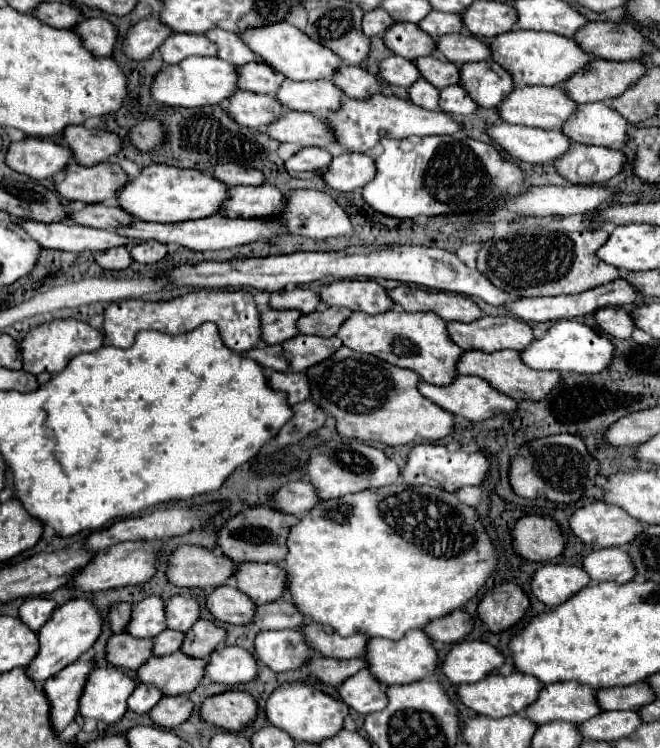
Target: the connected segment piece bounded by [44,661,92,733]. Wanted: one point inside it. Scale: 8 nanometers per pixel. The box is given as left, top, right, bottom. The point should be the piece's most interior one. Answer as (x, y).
(63, 691)

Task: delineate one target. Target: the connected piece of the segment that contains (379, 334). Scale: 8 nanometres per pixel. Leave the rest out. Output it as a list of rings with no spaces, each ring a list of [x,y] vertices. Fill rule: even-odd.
[[[388,311],[380,315],[352,313],[350,319],[340,327],[338,337],[342,343],[354,351],[376,355],[396,367],[406,367],[416,371],[422,381],[432,385],[448,385],[456,379],[456,363],[462,357],[462,349],[450,341],[446,321],[436,313],[406,313]]]

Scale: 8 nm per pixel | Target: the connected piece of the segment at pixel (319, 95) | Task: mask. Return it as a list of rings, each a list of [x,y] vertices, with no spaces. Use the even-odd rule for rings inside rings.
[[[284,79],[284,83],[276,91],[276,99],[280,105],[304,111],[304,113],[318,113],[318,111],[330,111],[340,107],[340,101],[344,99],[344,93],[330,81],[290,81]]]

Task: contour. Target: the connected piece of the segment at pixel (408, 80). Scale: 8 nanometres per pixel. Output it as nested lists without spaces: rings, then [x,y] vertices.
[[[392,55],[392,57],[386,57],[384,61],[380,61],[378,73],[384,83],[398,85],[398,87],[410,87],[416,79],[420,79],[416,65],[400,55]]]

